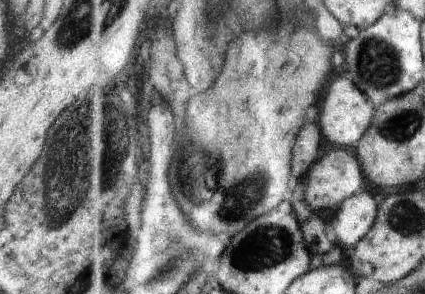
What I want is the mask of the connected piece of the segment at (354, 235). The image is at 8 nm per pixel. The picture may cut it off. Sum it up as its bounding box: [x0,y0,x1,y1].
[336,192,378,250]

